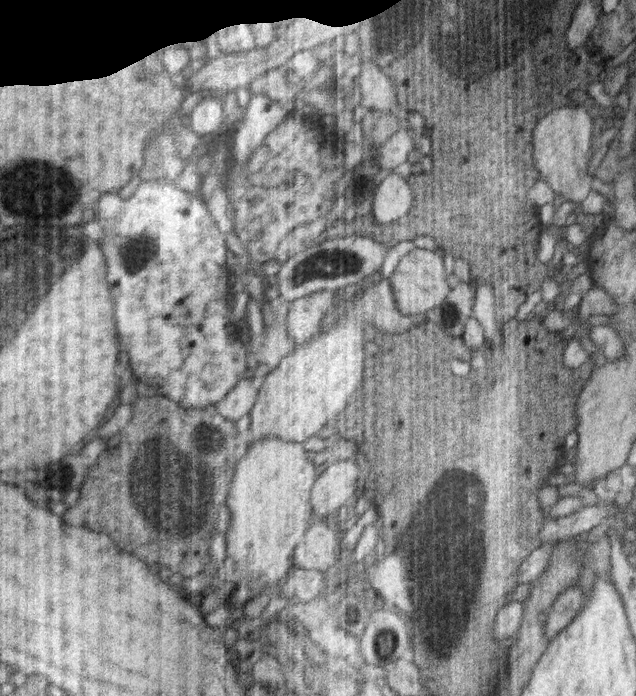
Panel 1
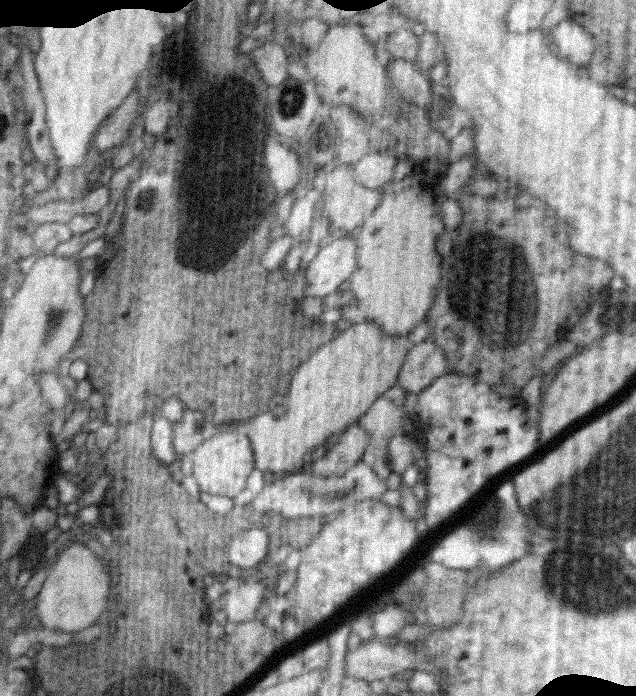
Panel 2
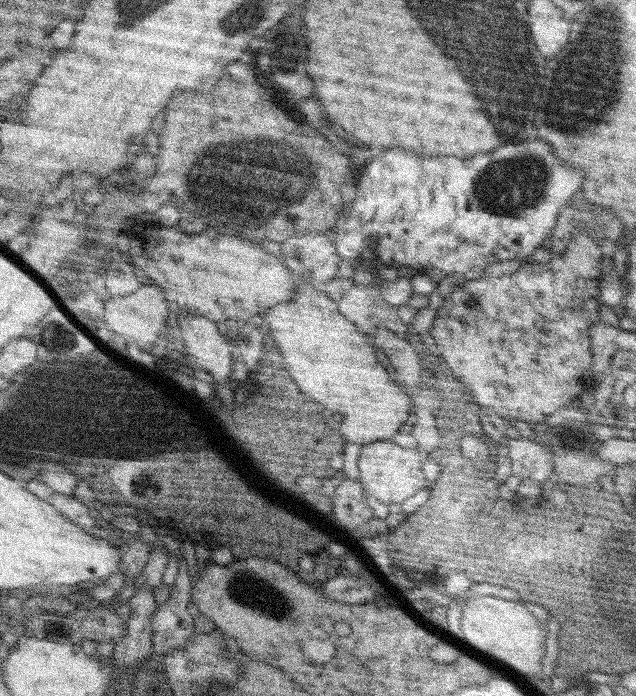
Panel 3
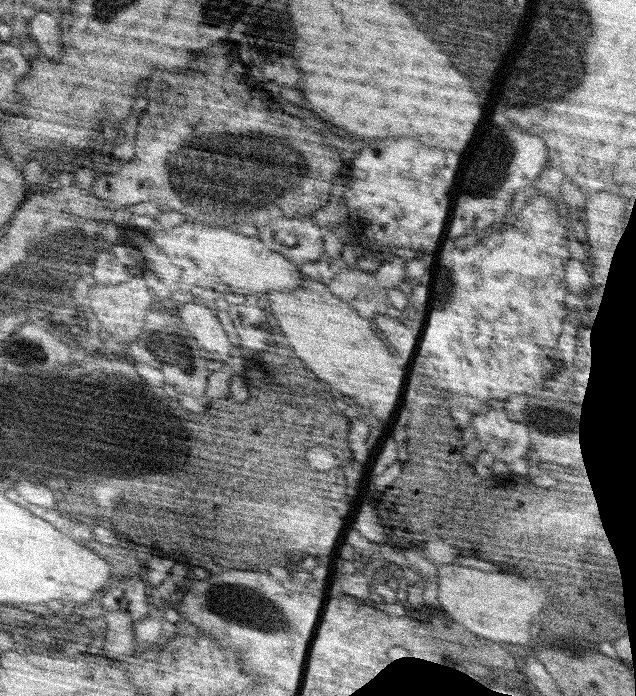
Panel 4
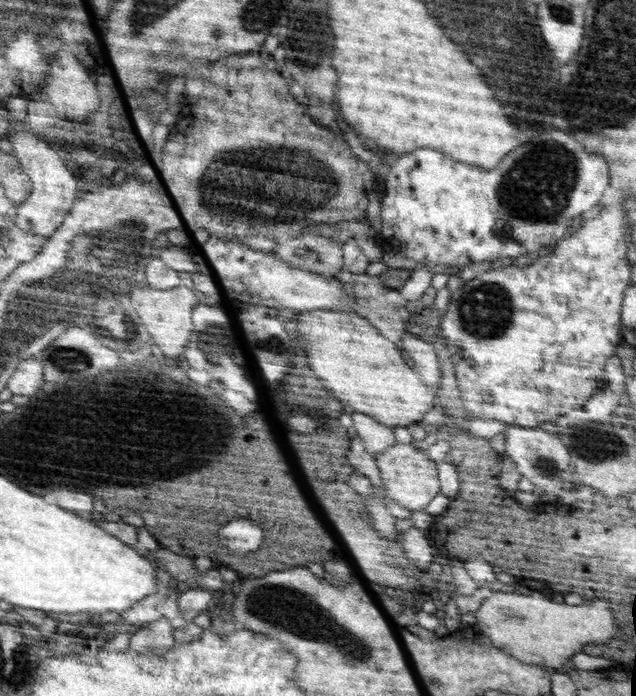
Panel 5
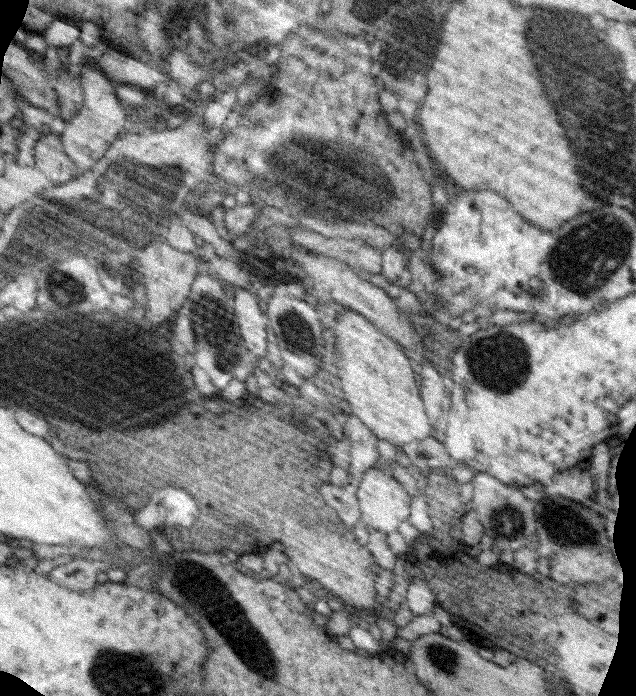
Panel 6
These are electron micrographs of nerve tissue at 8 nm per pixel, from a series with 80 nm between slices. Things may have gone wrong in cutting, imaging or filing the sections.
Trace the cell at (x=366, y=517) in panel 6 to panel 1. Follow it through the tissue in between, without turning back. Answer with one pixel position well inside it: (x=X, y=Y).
(x=419, y=281)

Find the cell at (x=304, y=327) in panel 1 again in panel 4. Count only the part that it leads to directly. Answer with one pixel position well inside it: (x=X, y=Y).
(x=401, y=337)

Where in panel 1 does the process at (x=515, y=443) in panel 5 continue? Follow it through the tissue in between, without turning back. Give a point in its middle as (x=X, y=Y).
(x=394, y=152)

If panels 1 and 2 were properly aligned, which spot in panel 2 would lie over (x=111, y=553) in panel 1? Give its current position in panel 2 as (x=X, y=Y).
(x=564, y=229)

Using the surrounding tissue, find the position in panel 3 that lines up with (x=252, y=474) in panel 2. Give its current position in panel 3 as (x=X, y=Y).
(x=400, y=443)

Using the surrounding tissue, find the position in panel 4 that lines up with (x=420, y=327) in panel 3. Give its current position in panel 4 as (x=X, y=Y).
(x=412, y=312)

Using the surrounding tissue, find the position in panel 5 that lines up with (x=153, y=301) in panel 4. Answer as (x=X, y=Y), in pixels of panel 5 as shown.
(x=203, y=304)

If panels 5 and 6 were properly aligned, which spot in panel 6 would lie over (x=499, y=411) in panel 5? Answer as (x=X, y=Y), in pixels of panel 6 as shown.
(x=482, y=460)

